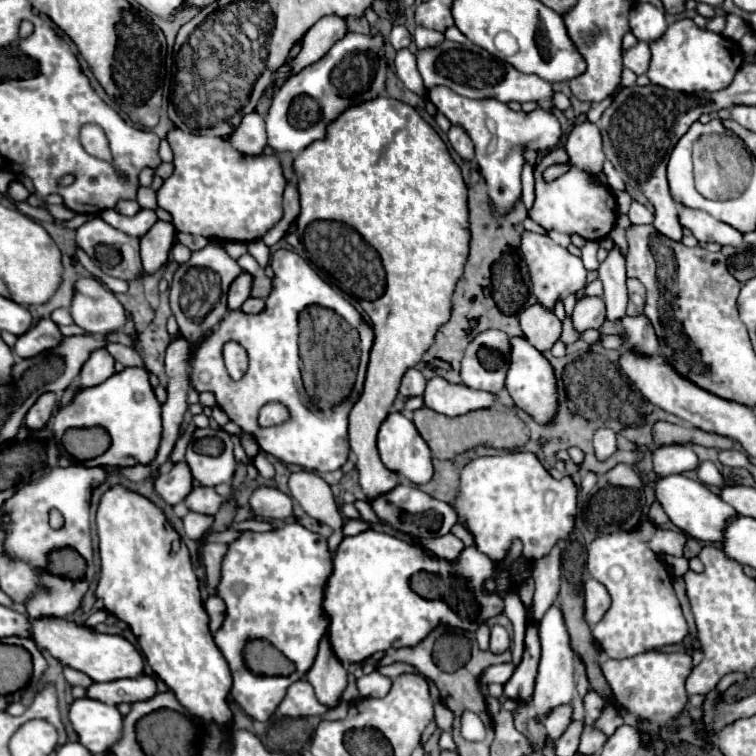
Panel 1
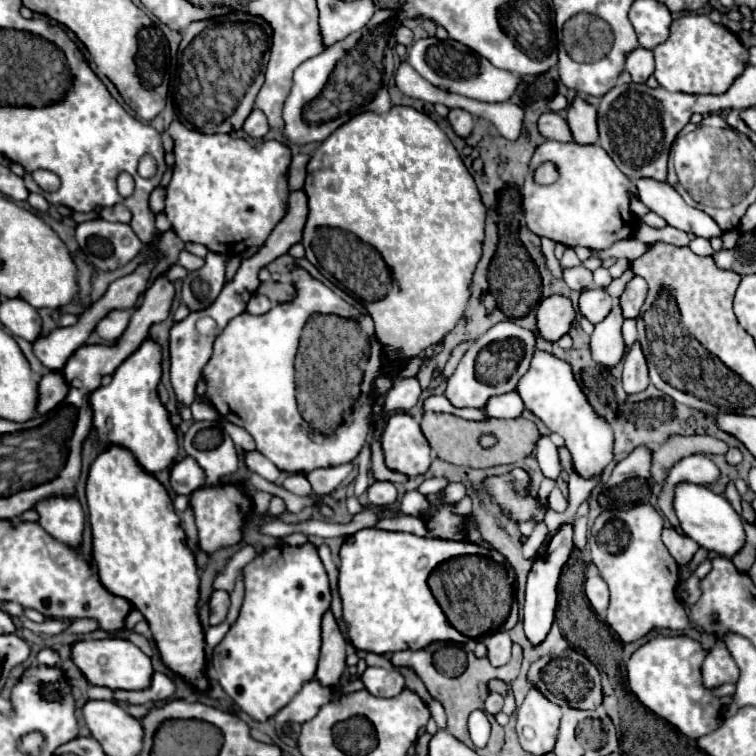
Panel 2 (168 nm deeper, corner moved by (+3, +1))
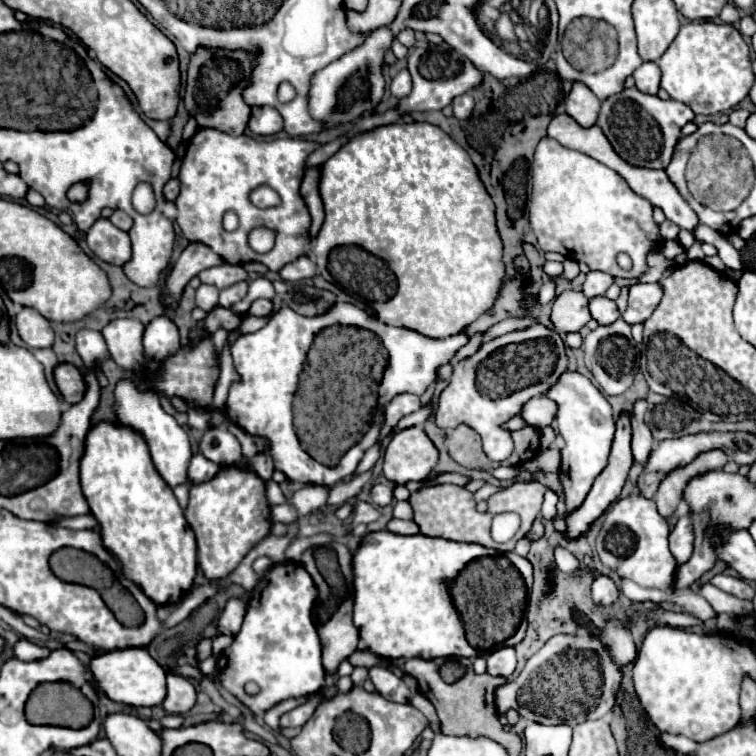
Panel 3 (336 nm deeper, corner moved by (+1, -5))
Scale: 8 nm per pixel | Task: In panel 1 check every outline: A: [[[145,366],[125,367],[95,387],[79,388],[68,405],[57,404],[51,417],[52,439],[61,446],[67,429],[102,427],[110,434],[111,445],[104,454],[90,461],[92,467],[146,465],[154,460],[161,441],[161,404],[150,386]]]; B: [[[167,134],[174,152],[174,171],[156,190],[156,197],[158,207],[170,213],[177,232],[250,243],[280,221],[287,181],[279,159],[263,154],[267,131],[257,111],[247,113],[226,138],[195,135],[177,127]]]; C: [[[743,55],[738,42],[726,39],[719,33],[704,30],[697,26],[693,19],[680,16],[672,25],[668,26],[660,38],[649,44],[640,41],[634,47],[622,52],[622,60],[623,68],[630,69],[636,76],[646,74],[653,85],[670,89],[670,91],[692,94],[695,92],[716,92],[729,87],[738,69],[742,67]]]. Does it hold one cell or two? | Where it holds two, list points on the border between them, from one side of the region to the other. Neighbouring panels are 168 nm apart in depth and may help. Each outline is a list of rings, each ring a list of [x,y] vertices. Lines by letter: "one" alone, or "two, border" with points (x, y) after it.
A: one
B: two, border (226, 138), (234, 148), (243, 154), (249, 156), (262, 154)
C: two, border (649, 44), (650, 58), (645, 73)

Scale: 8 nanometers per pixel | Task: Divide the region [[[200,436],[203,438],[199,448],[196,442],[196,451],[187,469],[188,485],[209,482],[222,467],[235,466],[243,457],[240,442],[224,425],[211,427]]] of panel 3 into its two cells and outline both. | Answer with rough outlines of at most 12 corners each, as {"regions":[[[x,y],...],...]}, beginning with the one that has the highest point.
{"regions":[[[224,425],[201,432],[196,452],[220,468],[242,459],[240,442]],[[195,451],[188,465],[186,483],[209,482],[220,469]]]}

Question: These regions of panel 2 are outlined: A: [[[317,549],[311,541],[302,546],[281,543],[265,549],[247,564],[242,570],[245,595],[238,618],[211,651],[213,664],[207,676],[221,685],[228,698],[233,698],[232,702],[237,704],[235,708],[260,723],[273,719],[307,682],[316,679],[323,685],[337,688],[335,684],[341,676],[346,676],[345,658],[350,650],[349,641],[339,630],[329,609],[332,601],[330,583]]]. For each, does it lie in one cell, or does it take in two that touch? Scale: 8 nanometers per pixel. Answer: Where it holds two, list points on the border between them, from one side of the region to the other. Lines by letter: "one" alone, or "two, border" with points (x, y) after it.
A: two, border (329, 610), (321, 618), (321, 642), (314, 674), (315, 678)

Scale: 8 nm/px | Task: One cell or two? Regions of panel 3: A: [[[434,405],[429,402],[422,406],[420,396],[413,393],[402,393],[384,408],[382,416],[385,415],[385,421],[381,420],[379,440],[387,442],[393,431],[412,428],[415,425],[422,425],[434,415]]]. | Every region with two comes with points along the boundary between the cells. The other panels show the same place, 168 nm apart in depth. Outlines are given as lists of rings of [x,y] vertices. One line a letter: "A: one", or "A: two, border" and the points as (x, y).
A: two, border (421, 406), (405, 415), (396, 424), (394, 430)

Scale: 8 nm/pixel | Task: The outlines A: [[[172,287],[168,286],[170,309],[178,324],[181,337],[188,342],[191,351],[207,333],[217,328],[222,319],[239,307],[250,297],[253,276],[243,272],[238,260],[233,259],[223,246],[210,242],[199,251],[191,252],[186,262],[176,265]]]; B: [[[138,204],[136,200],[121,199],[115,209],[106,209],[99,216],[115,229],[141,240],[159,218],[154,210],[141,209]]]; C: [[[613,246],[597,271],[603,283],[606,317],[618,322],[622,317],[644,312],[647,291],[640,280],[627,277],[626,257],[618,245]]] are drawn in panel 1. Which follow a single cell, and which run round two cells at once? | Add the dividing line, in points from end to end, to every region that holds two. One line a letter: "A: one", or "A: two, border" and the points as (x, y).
A: two, border (242, 271), (229, 286), (227, 293), (228, 307), (232, 311)
B: two, border (115, 210), (126, 215), (133, 215), (140, 210)
C: two, border (629, 278), (626, 281), (628, 300), (625, 313), (627, 315)

